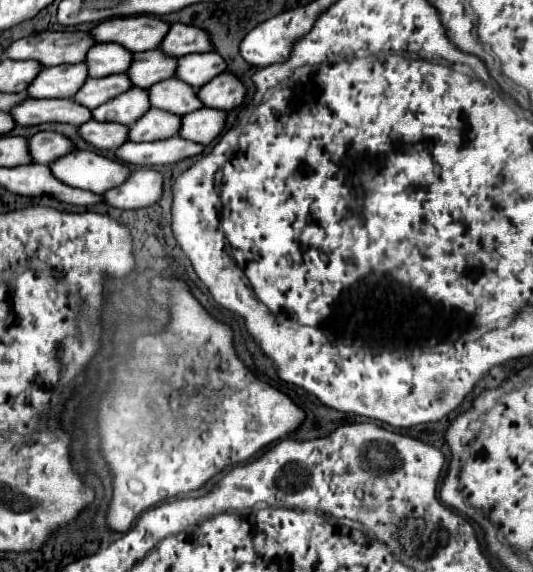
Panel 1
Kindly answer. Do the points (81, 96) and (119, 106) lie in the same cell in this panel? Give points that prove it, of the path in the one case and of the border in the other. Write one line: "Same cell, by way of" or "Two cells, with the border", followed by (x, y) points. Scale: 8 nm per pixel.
Two cells, with the border (92, 110), (107, 103), (110, 99), (114, 99), (114, 97), (133, 89), (133, 86)

